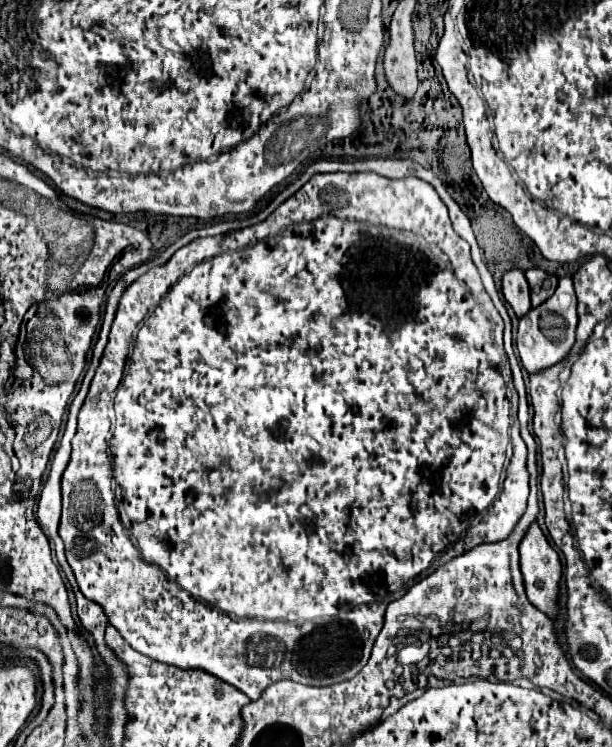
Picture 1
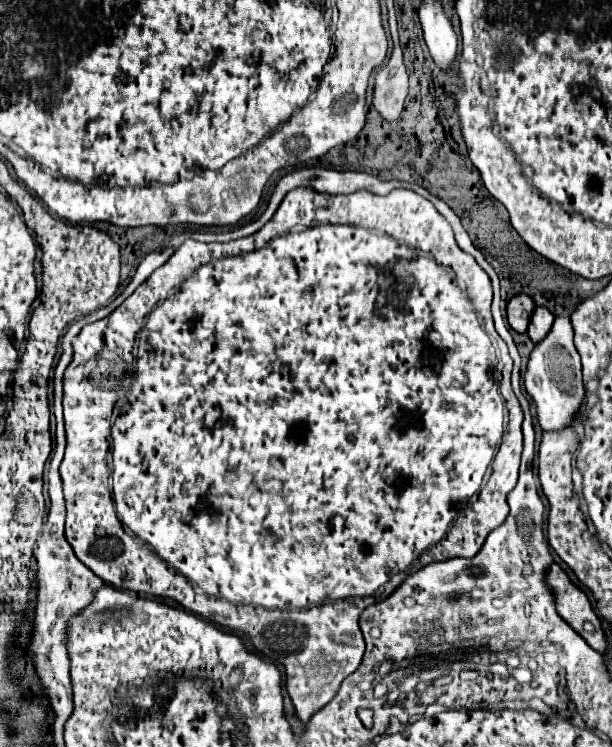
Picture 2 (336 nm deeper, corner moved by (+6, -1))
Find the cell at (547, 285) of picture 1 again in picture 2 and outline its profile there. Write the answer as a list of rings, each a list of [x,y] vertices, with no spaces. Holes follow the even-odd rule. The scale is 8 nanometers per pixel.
[[[537,306],[535,312],[533,312],[533,316],[531,316],[529,330],[527,330],[529,338],[531,338],[533,342],[543,340],[543,336],[547,336],[547,332],[551,330],[553,320],[555,320],[555,316],[553,316],[551,312],[547,312],[547,308],[539,308],[539,306]]]

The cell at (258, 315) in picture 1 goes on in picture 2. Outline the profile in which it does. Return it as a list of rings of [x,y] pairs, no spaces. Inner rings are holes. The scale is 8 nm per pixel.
[[[295,188],[285,196],[277,214],[259,232],[247,238],[225,244],[185,240],[171,254],[169,262],[155,270],[115,312],[85,326],[73,342],[75,354],[63,376],[67,450],[59,472],[67,502],[65,538],[75,556],[105,584],[169,598],[209,622],[223,628],[231,626],[231,632],[245,634],[253,648],[267,660],[273,660],[275,650],[275,660],[284,668],[284,684],[295,712],[301,722],[307,722],[335,696],[339,684],[351,674],[355,660],[359,660],[359,616],[369,604],[383,600],[367,596],[377,596],[381,586],[405,570],[411,574],[437,560],[475,556],[487,534],[501,526],[509,514],[507,494],[517,484],[523,450],[523,412],[511,385],[513,360],[507,344],[495,330],[489,310],[492,300],[489,276],[479,268],[473,256],[457,246],[449,222],[429,200],[403,188],[387,196],[377,196],[367,190],[333,196],[311,188]],[[447,268],[451,268],[455,276],[451,276]],[[103,350],[111,350],[127,366],[119,382],[116,379],[102,384],[103,380],[87,376],[97,368],[89,360]],[[117,402],[119,416],[111,424]],[[109,434],[113,438],[111,486],[109,466],[105,464]],[[439,540],[443,540],[443,548]],[[431,544],[435,546],[431,548]],[[295,614],[299,616],[297,640]],[[335,640],[339,640],[339,644],[351,644],[351,648],[335,648]],[[347,652],[351,652],[351,664],[347,664]]]

